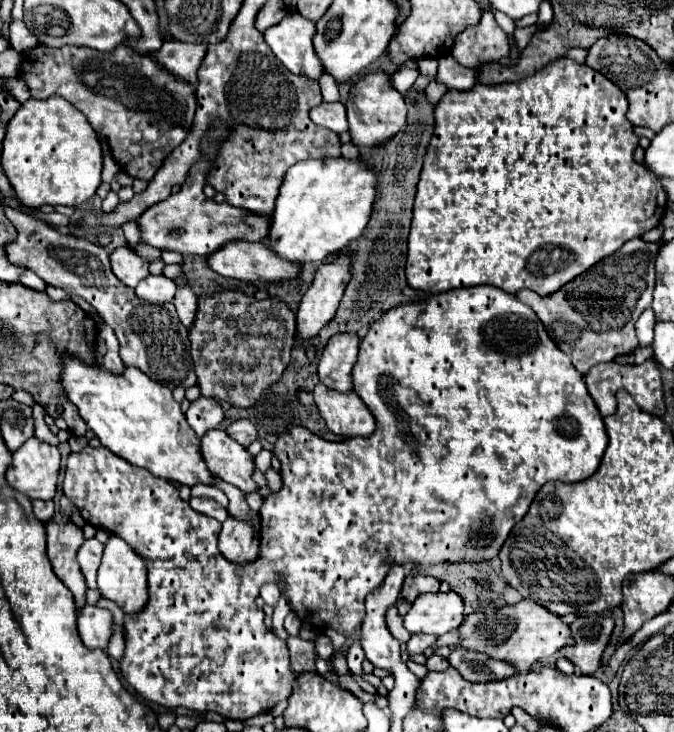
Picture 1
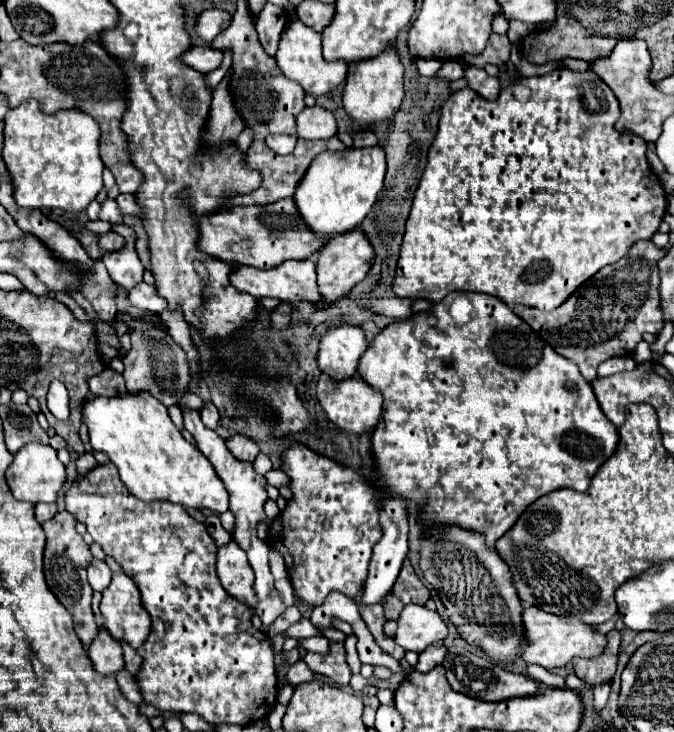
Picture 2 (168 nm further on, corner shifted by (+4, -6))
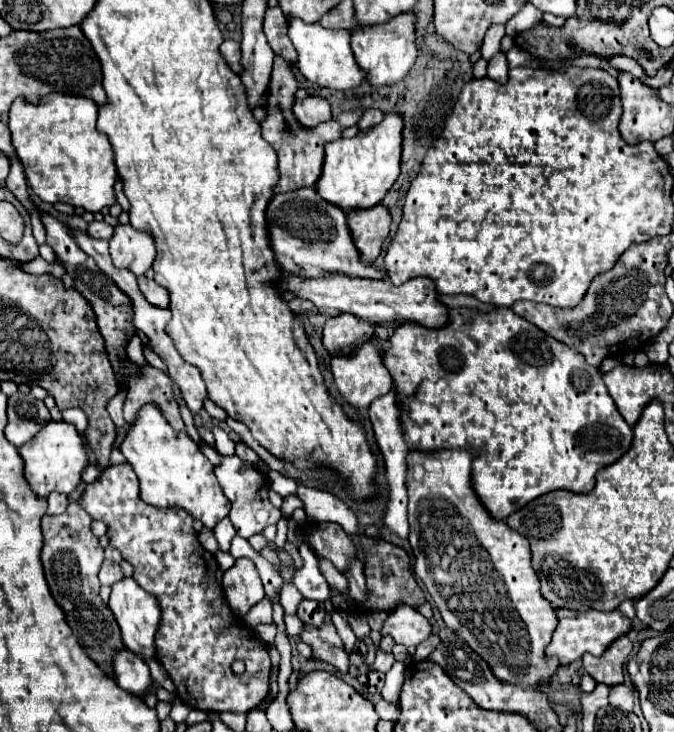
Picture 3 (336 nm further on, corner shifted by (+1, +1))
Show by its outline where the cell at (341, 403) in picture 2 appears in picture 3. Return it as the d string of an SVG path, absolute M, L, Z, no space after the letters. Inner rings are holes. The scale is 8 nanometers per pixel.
M379 339L365 341L353 355L333 357L331 369L333 369L333 377L335 377L335 385L339 393L355 407L369 407L373 399L385 395L393 387L393 379L387 367L383 365L383 349L381 349Z

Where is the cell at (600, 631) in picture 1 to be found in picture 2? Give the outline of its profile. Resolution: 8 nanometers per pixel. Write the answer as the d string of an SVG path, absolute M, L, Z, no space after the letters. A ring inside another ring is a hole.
M610 630L606 634L606 648L598 658L588 658L588 660L572 660L574 672L580 680L584 680L588 686L596 686L604 680L612 680L616 672L616 662L618 662L618 648L620 648L620 634L618 630Z

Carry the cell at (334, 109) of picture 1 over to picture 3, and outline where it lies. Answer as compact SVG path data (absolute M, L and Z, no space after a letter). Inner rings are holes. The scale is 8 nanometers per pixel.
M307 97L303 101L295 101L293 113L295 113L297 121L307 129L313 129L315 125L331 119L329 101L323 97Z

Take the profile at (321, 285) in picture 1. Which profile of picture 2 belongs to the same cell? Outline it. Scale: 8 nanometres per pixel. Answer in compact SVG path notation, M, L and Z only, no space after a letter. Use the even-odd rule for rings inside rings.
M354 228L354 232L346 232L344 236L332 238L320 250L320 258L318 258L318 266L316 266L320 308L324 308L326 304L332 304L336 300L342 300L358 282L362 282L372 266L372 256L374 256L374 250L360 228Z

